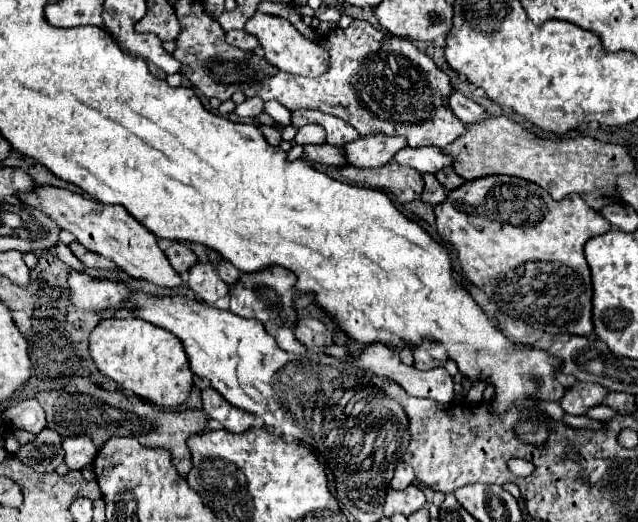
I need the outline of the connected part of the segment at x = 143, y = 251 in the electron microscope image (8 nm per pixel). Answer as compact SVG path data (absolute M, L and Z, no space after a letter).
M39 186L31 194L19 194L19 198L45 212L51 220L55 220L63 230L71 232L77 236L77 240L91 252L113 260L119 270L127 272L135 280L147 280L151 284L163 286L163 288L181 288L185 282L181 276L173 270L171 262L167 262L167 256L161 252L157 246L157 238L141 226L123 206L109 206L101 204L97 200L91 200L83 194L75 194L63 188L53 188L53 186Z

